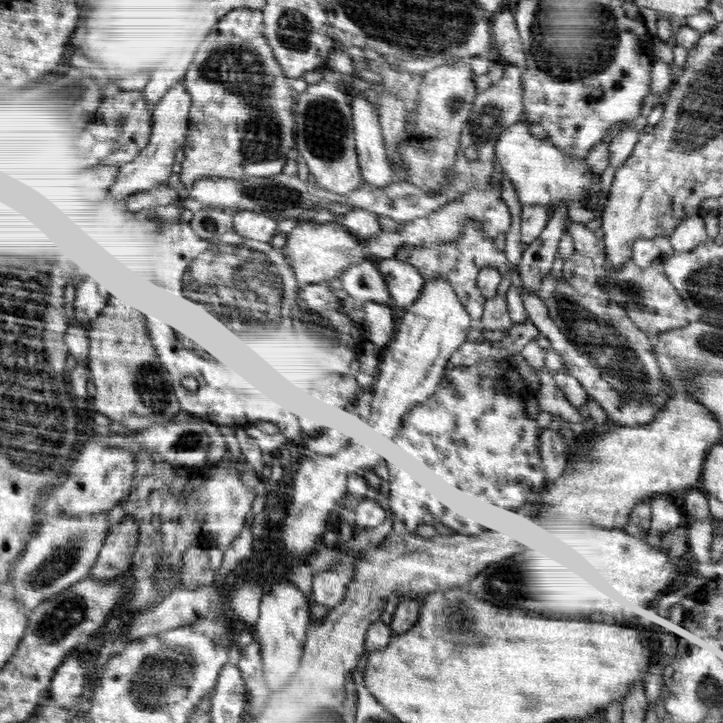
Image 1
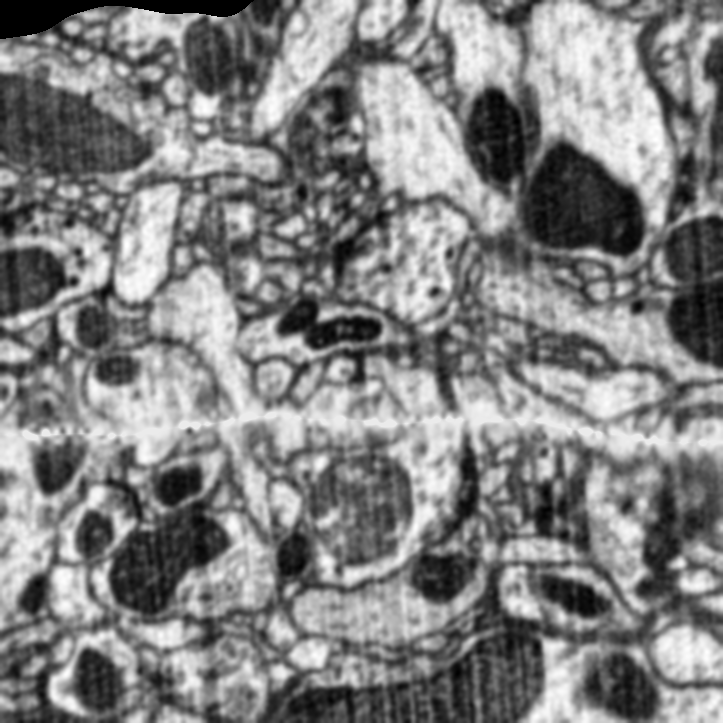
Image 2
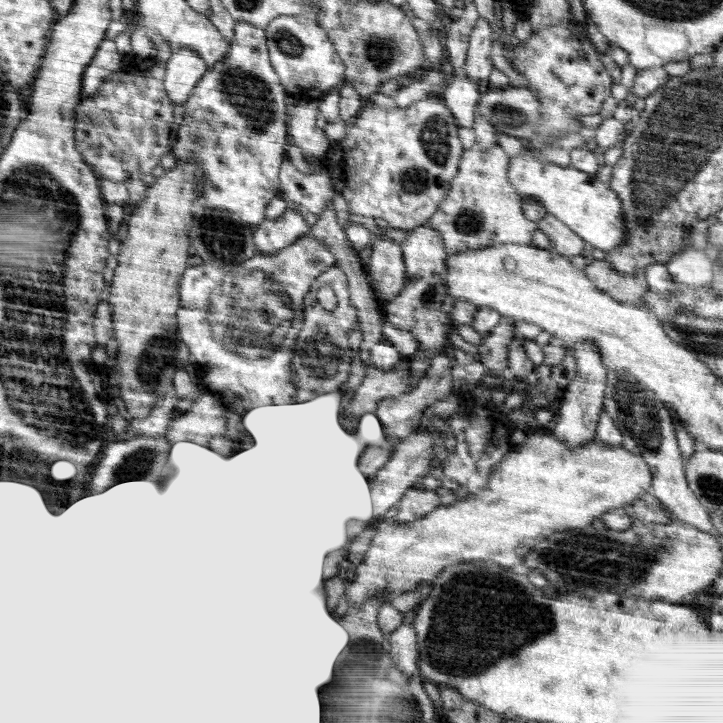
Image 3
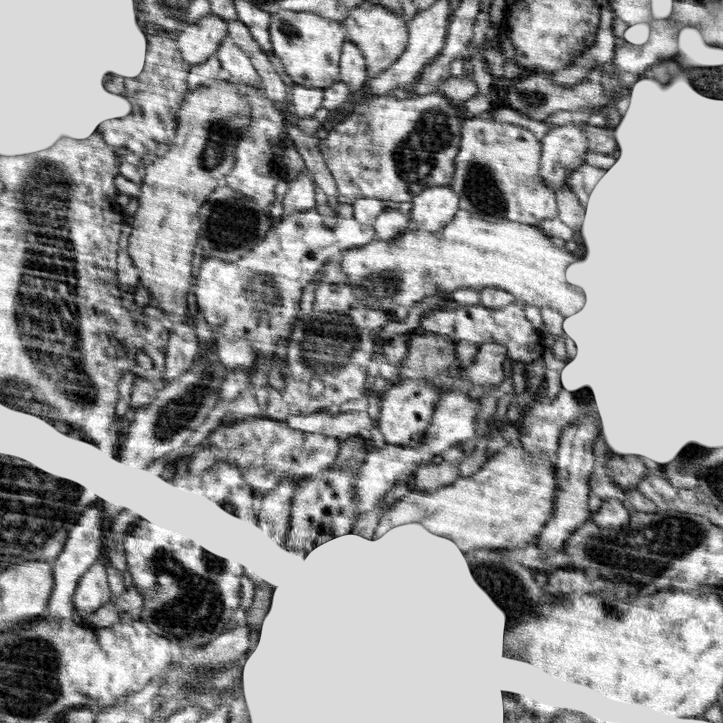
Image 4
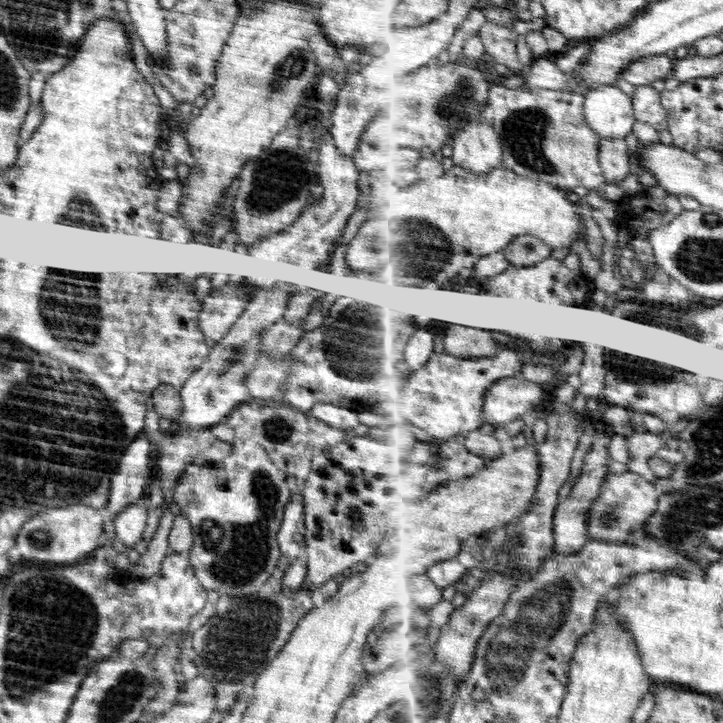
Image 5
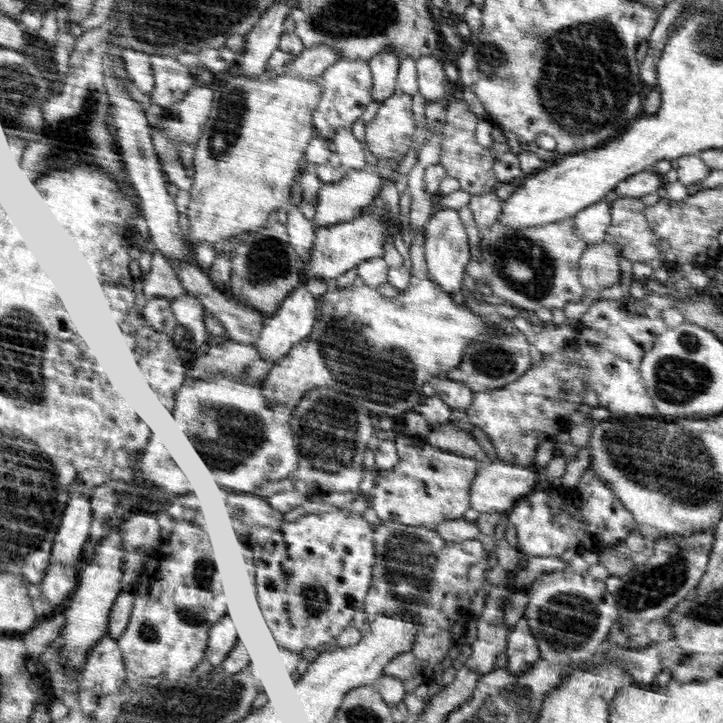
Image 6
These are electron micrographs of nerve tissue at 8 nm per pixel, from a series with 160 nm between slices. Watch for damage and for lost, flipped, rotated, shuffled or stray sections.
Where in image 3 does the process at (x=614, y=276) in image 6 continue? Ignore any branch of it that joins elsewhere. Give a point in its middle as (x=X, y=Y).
(x=565, y=241)

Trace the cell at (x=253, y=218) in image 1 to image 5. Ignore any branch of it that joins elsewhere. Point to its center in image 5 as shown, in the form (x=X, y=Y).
(x=362, y=97)

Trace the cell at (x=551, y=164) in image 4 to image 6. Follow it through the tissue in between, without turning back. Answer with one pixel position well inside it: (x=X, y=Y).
(x=592, y=224)

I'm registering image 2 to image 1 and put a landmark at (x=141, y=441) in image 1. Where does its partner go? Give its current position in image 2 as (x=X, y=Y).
(x=498, y=571)

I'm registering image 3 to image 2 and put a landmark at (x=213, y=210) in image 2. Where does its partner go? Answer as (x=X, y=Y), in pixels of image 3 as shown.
(x=566, y=266)

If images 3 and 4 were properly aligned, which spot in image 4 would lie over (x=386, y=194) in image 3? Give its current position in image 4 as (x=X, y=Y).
(x=393, y=177)

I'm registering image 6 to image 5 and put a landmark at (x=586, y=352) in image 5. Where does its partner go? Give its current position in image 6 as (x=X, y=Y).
(x=567, y=444)

